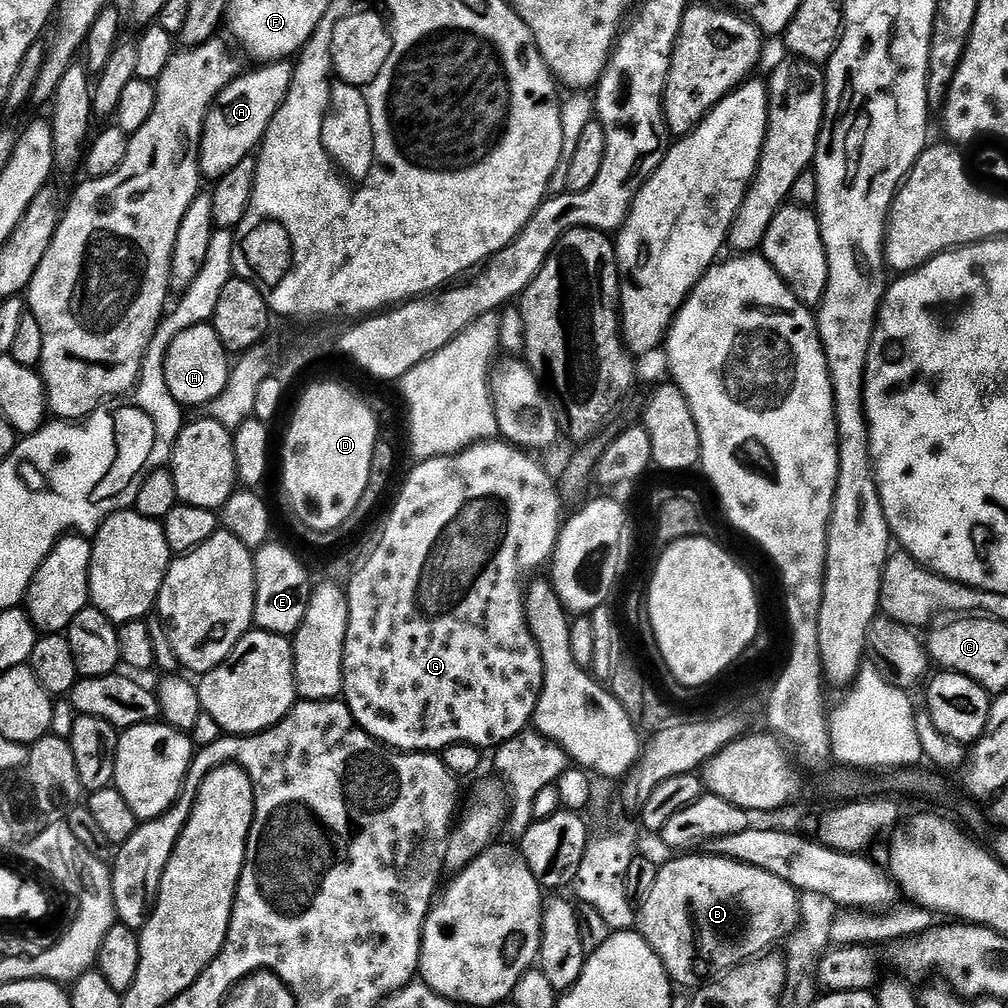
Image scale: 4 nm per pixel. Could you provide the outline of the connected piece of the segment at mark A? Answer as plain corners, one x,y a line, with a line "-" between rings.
268,62
256,67
260,68
253,72
245,71
232,79
221,90
204,119
204,133
200,139
200,171
207,179
209,176
212,182
234,170
242,158
253,155
259,149
274,114
278,114
292,85
294,68
291,63

